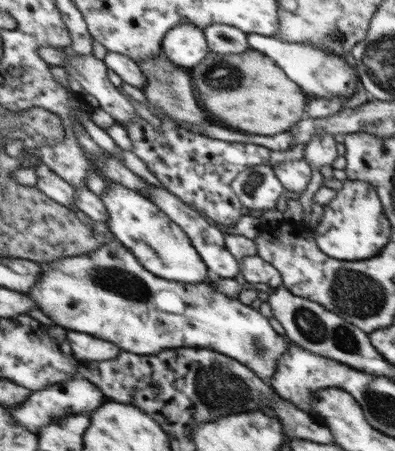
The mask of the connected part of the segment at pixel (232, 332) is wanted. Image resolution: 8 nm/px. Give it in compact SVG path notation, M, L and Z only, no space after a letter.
M116 238L103 241L102 246L95 251L42 265L43 278L28 292L38 303L39 309L52 318L56 325L100 336L119 345L122 351L157 355L166 349L198 346L225 354L253 370L260 379L268 380L276 372L279 358L289 347L290 340L276 333L268 323L269 318L264 317L254 306L244 305L240 299L222 294L207 282L186 284L158 278Z

